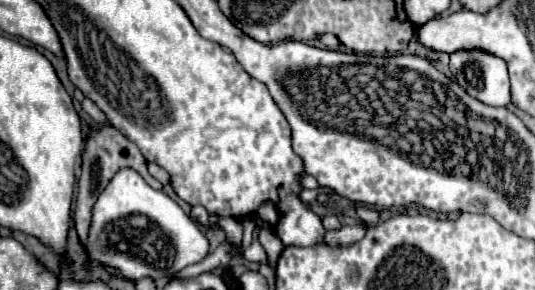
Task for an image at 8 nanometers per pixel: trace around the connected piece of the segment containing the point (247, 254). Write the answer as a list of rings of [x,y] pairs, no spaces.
[[[260,228],[254,230],[254,234],[252,234],[252,244],[250,244],[248,248],[244,248],[244,258],[246,258],[246,260],[258,260],[260,264],[266,264],[266,252],[264,252],[264,248],[262,248],[260,242],[258,242],[258,232],[260,232]]]

